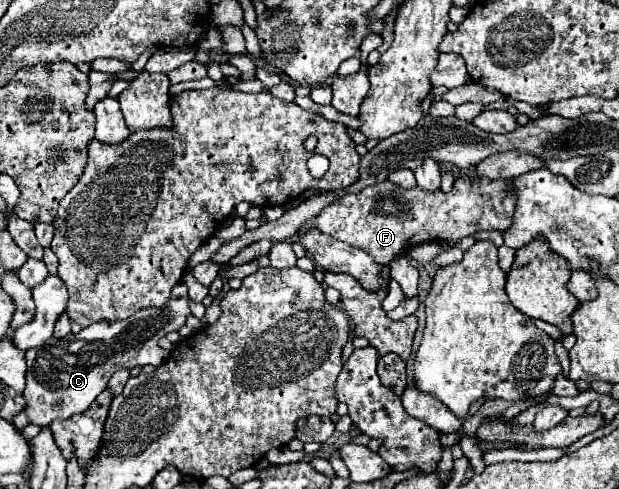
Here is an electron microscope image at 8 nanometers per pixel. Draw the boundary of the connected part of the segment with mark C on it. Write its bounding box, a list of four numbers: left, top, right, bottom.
[24,283,190,427]

